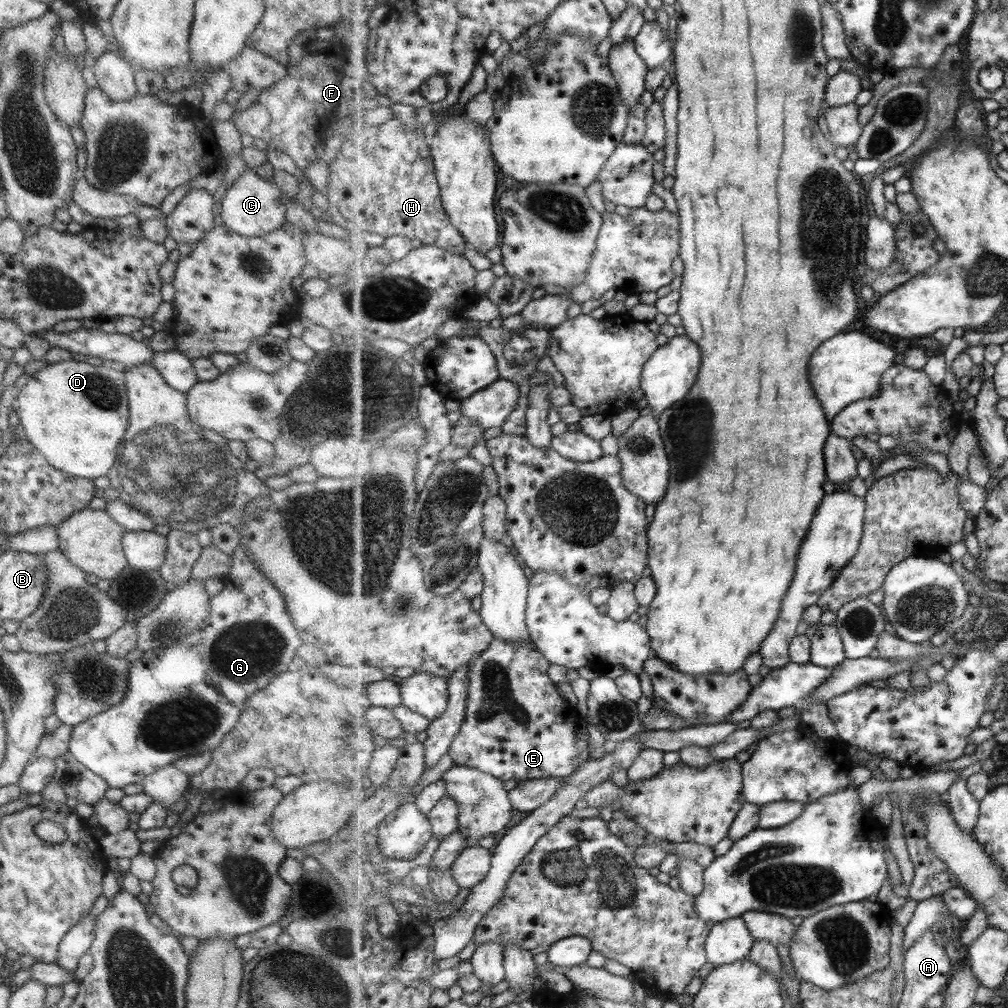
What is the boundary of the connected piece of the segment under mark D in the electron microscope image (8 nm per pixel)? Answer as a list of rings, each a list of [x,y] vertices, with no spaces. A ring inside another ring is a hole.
[[[75,359],[48,363],[19,390],[15,399],[27,441],[57,470],[93,480],[108,475],[116,462],[129,422],[124,371]]]

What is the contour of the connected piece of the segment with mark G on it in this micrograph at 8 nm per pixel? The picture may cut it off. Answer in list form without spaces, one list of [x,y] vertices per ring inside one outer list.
[[[238,545],[236,552],[232,554],[231,558],[232,564],[229,572],[226,574],[227,578],[224,582],[223,590],[218,592],[216,596],[211,596],[209,601],[211,610],[206,620],[202,621],[202,625],[198,625],[198,629],[194,629],[192,633],[180,639],[180,642],[176,645],[163,649],[144,651],[142,657],[130,665],[130,671],[128,671],[128,691],[126,691],[122,702],[110,707],[110,709],[103,713],[90,717],[73,726],[69,752],[76,760],[86,766],[87,769],[100,775],[110,787],[123,789],[127,784],[140,783],[144,777],[156,772],[158,769],[164,768],[166,765],[170,765],[179,758],[198,755],[207,751],[212,752],[216,748],[219,748],[226,734],[238,724],[240,713],[244,710],[244,705],[246,704],[246,699],[251,694],[254,694],[254,692],[266,688],[274,676],[293,667],[292,660],[296,656],[298,647],[302,644],[302,638],[300,638],[300,633],[294,626],[292,617],[288,613],[283,595],[264,573],[260,573],[258,565],[254,564],[254,559],[250,557],[250,553],[246,553],[246,549],[242,545]]]

